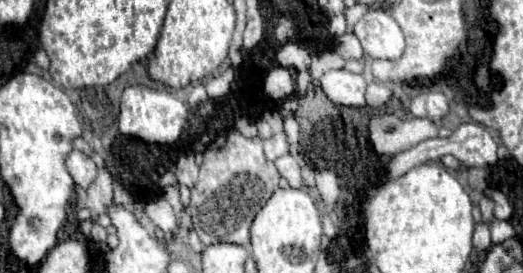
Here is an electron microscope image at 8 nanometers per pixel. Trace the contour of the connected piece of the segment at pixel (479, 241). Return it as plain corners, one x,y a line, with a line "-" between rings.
476,223
476,227
474,227
474,247
478,251
482,251
482,253
492,247
490,231
488,231
488,225
486,223

